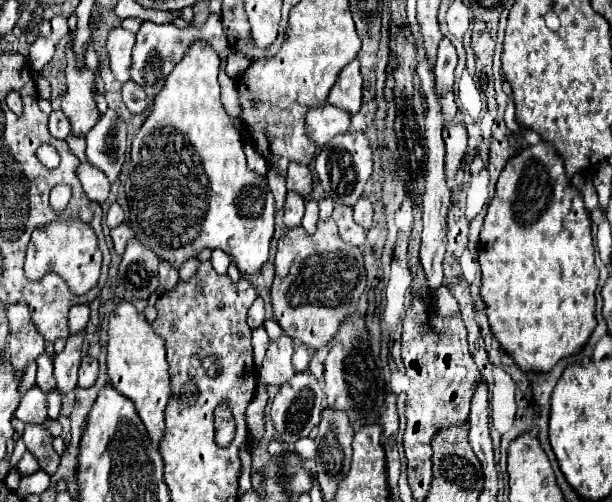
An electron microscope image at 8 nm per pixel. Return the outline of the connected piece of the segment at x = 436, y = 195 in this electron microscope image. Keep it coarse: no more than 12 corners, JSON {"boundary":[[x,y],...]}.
{"boundary":[[416,68],[428,104],[428,176],[420,262],[428,292],[444,284],[450,188],[434,76]]}

